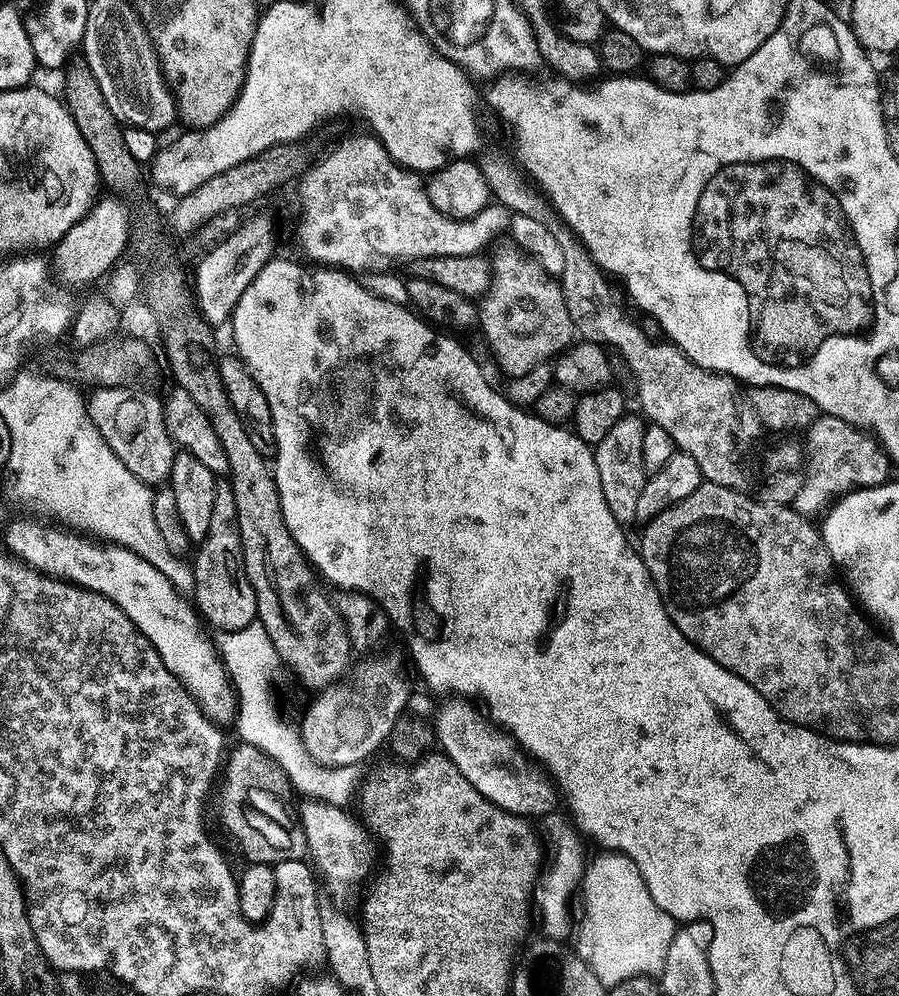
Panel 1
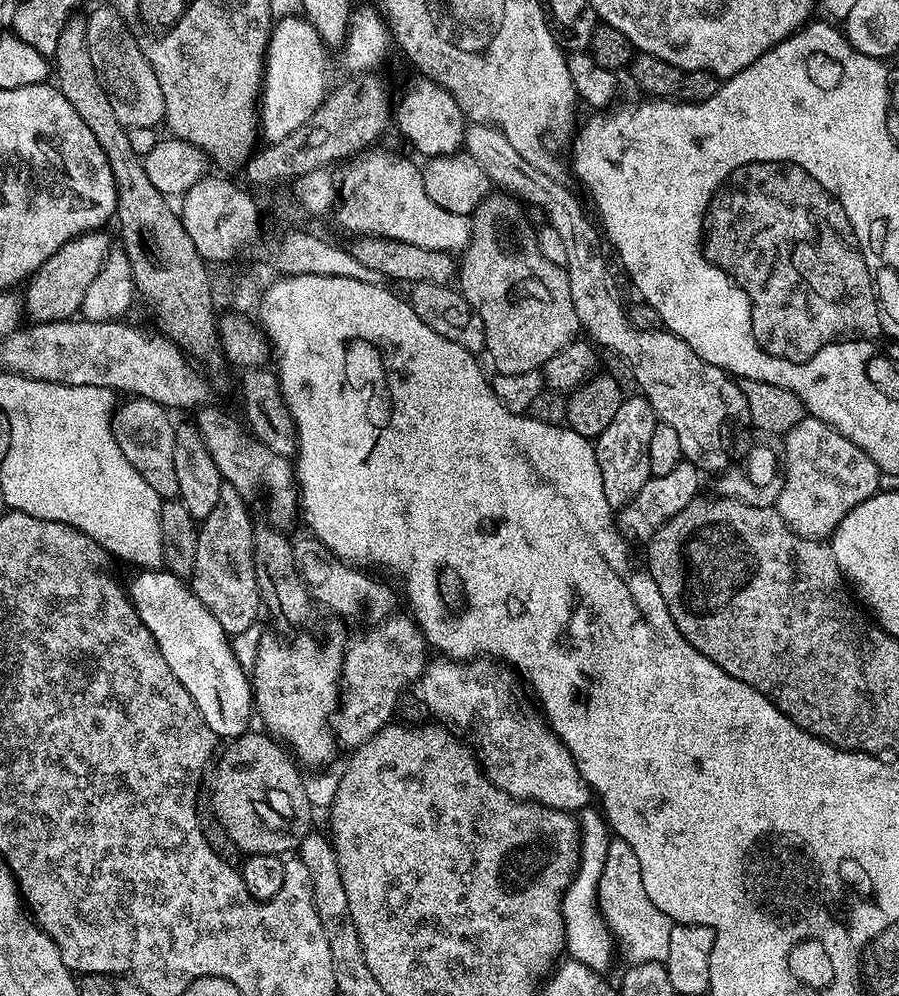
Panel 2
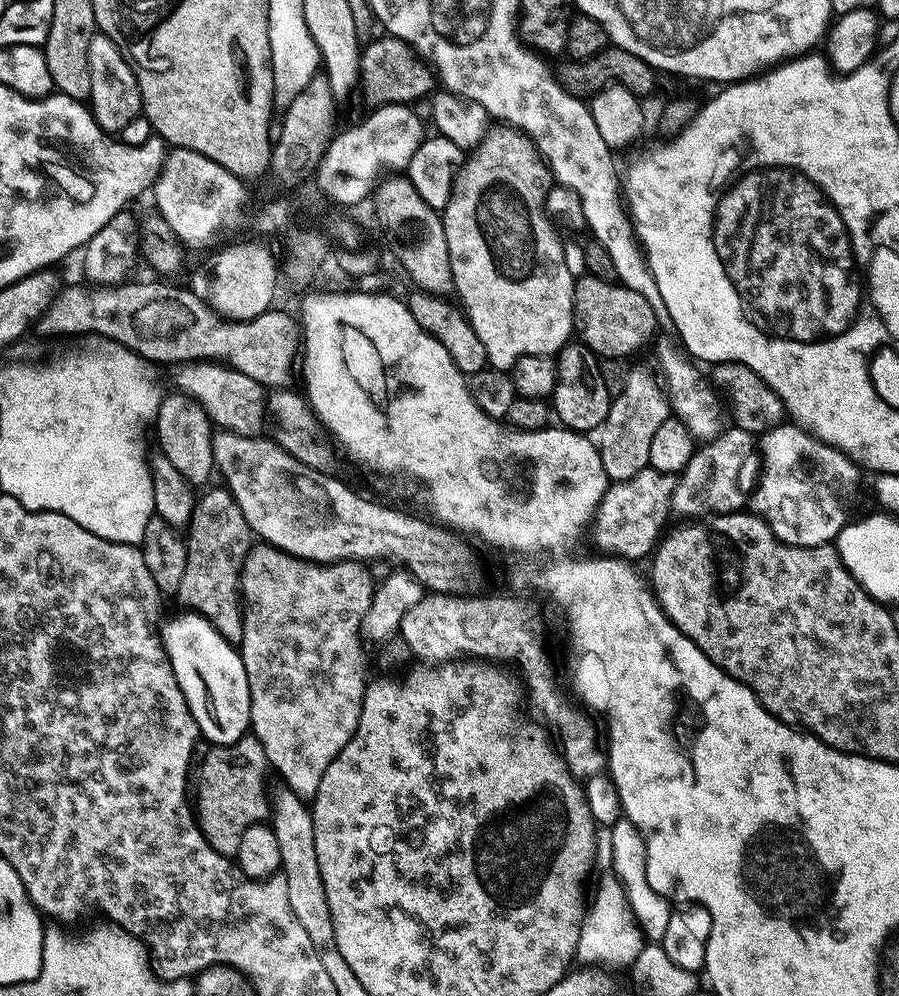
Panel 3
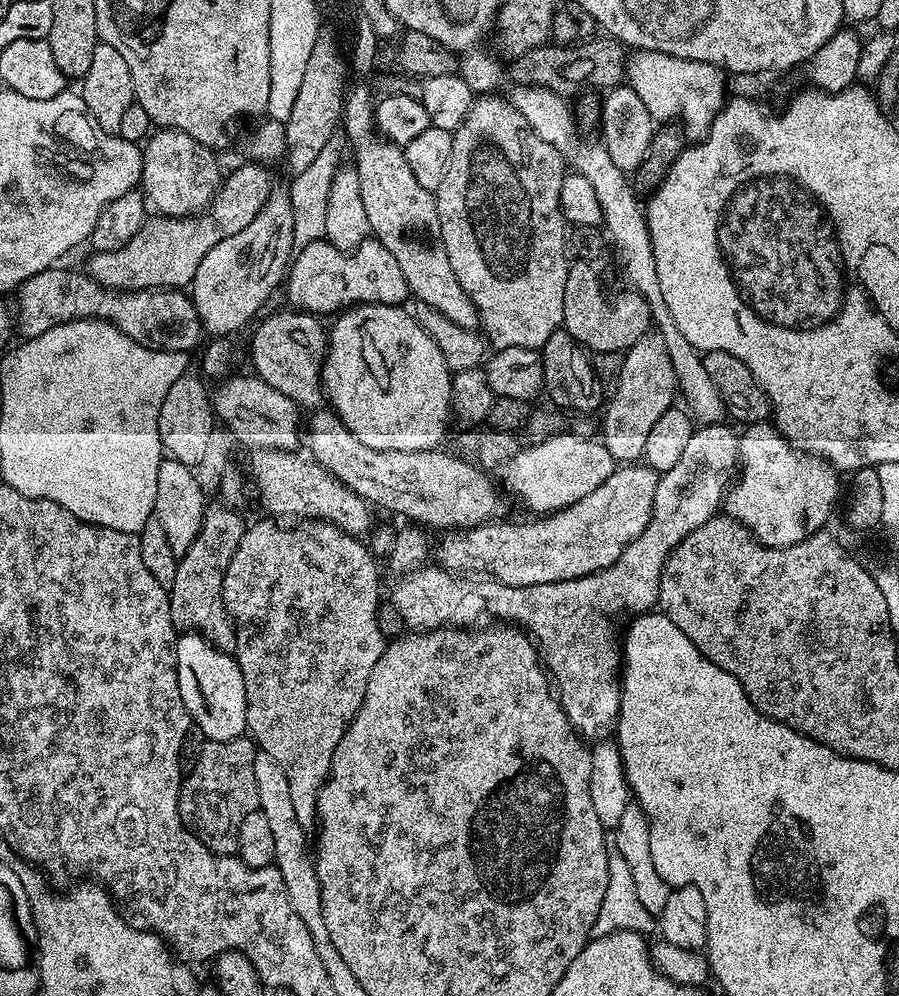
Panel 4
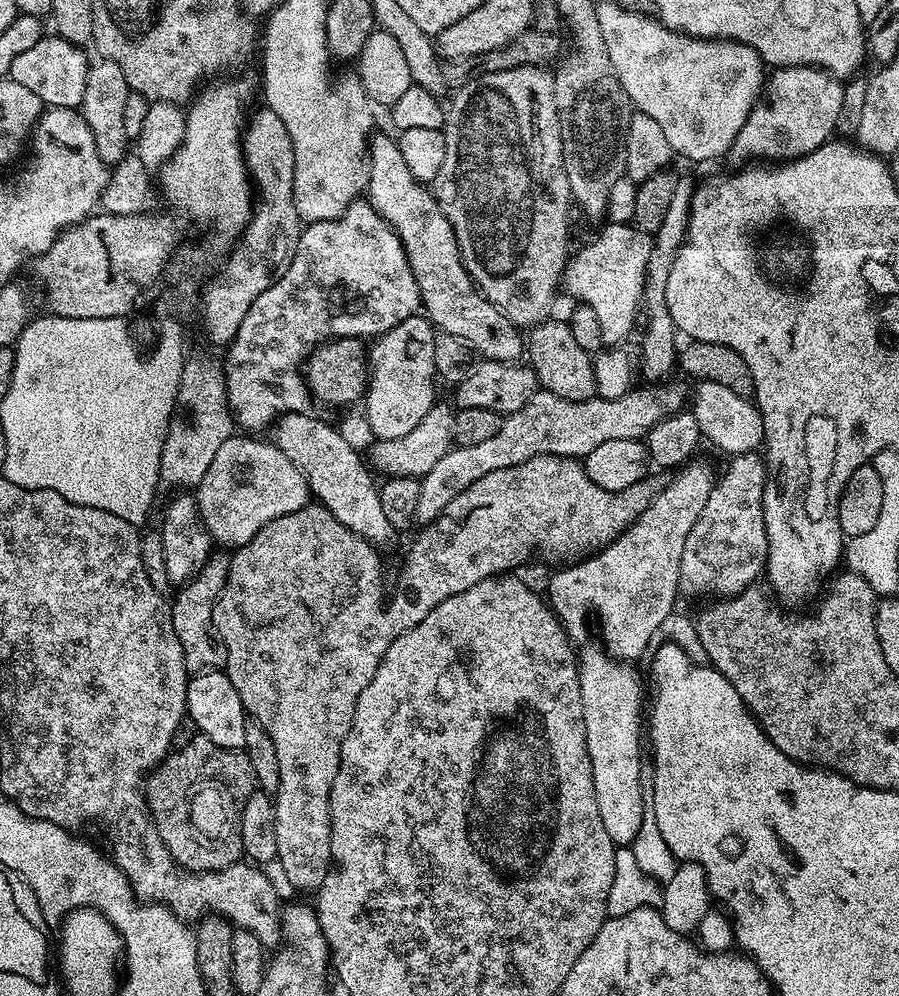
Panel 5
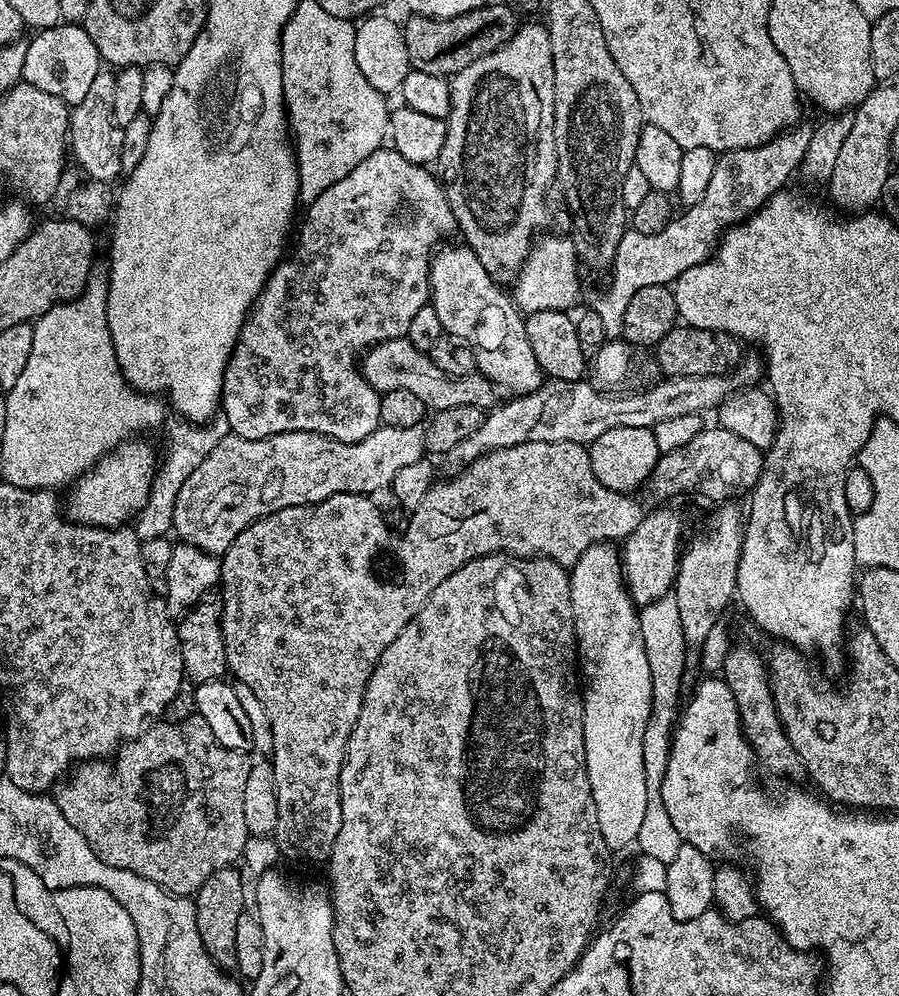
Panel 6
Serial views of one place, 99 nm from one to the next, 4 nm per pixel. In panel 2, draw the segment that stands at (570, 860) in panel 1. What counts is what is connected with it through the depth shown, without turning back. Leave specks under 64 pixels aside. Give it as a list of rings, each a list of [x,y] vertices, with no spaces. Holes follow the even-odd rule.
[[[589,804],[580,808],[576,817],[580,827],[580,862],[576,875],[563,896],[565,951],[571,959],[582,962],[588,969],[604,974],[612,962],[612,952],[614,956],[614,941],[600,912],[595,890],[599,887],[601,867],[605,865],[612,834],[607,820],[595,805]]]

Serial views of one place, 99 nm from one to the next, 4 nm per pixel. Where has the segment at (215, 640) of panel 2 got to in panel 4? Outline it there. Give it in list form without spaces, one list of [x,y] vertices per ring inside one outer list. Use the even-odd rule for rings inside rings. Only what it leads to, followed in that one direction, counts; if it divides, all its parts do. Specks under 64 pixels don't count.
[[[184,634],[176,643],[176,673],[178,690],[182,690],[182,702],[186,706],[193,725],[212,742],[227,742],[245,735],[246,686],[242,682],[240,667],[229,653],[219,652],[207,640]]]

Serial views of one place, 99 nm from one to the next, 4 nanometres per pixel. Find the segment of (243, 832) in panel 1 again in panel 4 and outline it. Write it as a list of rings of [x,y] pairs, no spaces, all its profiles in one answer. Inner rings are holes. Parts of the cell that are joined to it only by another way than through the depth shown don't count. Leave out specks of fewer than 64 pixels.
[[[251,739],[217,743],[200,756],[192,773],[180,785],[180,817],[205,846],[217,856],[236,856],[240,850],[238,830],[246,814],[257,811],[258,786],[254,783],[254,758],[258,749]]]

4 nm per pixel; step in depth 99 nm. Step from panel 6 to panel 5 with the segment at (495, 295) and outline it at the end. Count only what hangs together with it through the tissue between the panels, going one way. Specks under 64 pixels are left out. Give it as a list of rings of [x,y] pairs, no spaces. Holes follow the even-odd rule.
[[[373,135],[368,145],[366,199],[398,234],[410,262],[410,270],[418,282],[423,311],[428,311],[425,312],[427,319],[440,332],[449,332],[465,340],[483,359],[519,361],[526,352],[526,340],[521,329],[512,324],[506,314],[499,312],[472,283],[460,257],[452,223],[446,218],[435,195],[424,188],[427,187],[410,174],[410,166],[406,166],[406,158],[402,158],[399,143],[393,137],[391,140],[388,136]]]

